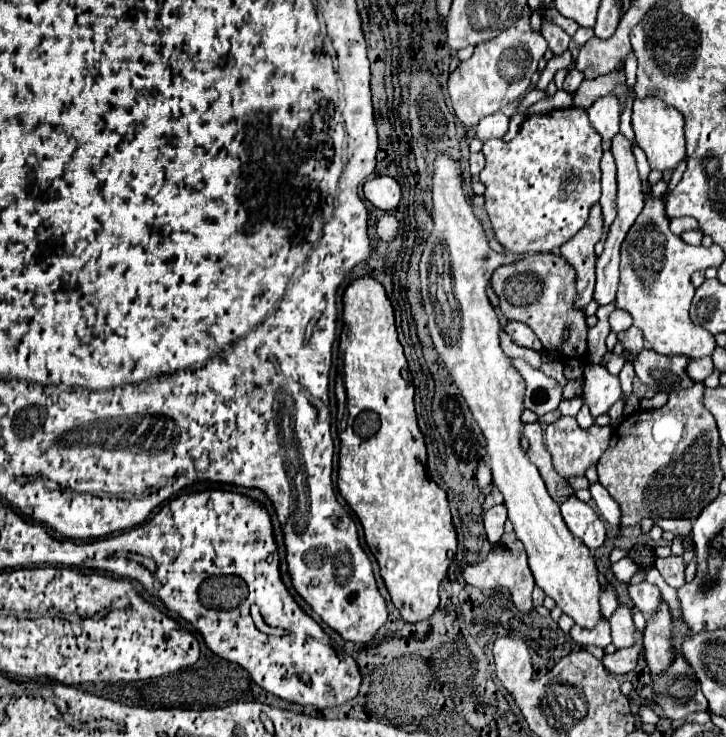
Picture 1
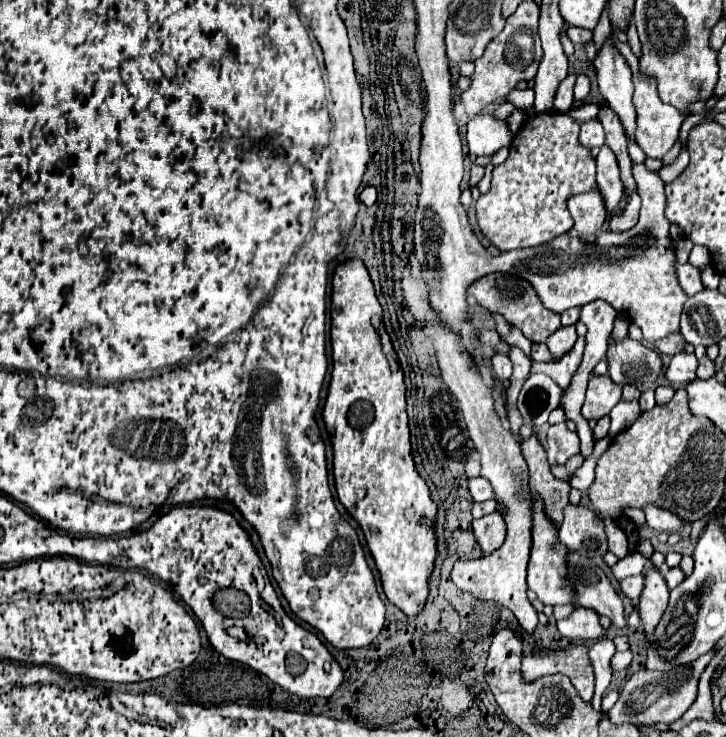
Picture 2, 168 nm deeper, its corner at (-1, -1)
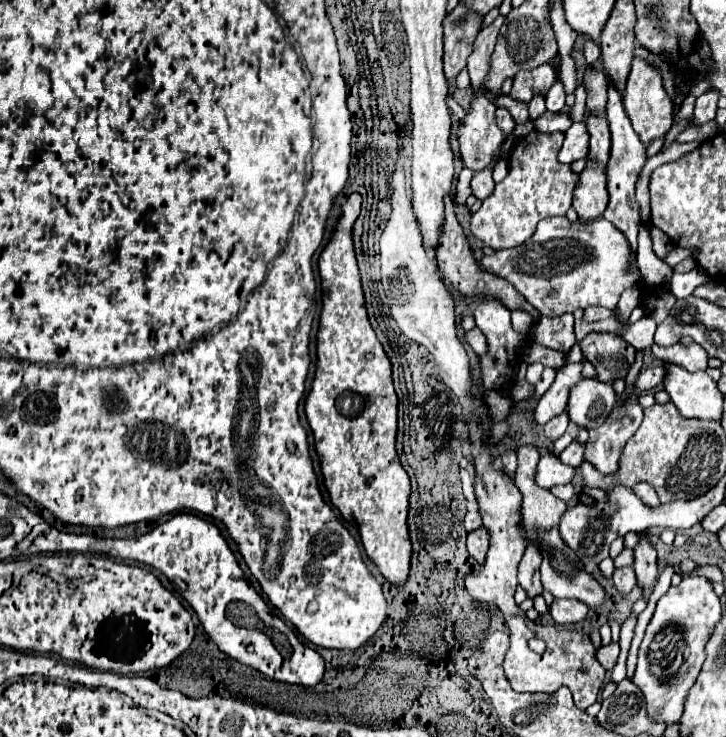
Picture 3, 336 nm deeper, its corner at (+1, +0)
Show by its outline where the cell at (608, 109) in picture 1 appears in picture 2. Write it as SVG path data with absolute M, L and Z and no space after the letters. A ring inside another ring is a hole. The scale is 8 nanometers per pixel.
M591 119L585 121L581 125L581 143L585 143L585 147L601 147L605 143L605 131L599 119Z

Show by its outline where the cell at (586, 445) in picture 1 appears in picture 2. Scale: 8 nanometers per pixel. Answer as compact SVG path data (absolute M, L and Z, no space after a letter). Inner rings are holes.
M557 423L549 427L547 433L547 457L551 465L561 465L573 455L581 453L581 443L575 431L569 431L565 423Z

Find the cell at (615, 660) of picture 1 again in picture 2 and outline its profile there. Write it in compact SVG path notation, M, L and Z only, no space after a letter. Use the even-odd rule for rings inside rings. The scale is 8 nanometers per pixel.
M631 651L615 653L615 655L613 655L613 671L623 671L623 669L627 669L627 667L631 665L631 659L633 659Z

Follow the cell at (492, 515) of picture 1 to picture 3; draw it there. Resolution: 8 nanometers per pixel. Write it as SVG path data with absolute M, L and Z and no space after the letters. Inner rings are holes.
M479 528L479 530L473 530L467 536L467 552L477 562L485 560L485 554L487 554L487 530Z

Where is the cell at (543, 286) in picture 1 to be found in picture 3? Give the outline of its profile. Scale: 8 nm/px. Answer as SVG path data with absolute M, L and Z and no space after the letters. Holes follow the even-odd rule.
M445 196L443 204L445 204L443 232L441 232L441 238L439 238L439 244L437 244L435 252L437 252L439 270L441 270L443 276L451 282L451 286L453 286L457 292L465 294L465 296L487 296L487 294L491 294L491 296L499 298L509 310L517 310L517 308L521 308L521 310L531 312L533 318L539 320L539 312L537 312L533 306L529 306L529 302L525 302L525 300L521 298L521 294L519 294L509 282L505 282L503 278L499 278L499 276L495 276L495 274L489 274L489 272L479 270L479 266L475 264L473 254L471 254L471 250L469 250L467 238L465 238L465 234L463 234L459 222L457 222L457 218L455 218L455 212L453 212L453 198L451 198L451 196Z

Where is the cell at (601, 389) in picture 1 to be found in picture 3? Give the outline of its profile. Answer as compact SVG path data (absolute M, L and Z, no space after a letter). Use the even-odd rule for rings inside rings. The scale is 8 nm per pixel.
M583 378L569 392L567 416L579 428L595 430L599 428L615 406L613 386L599 382L597 378Z

